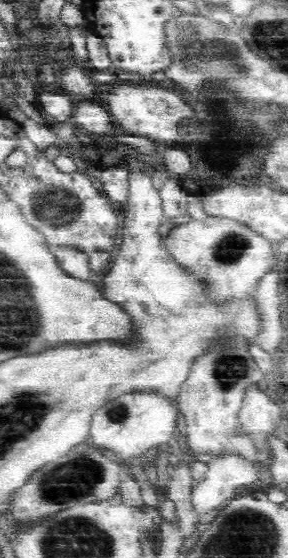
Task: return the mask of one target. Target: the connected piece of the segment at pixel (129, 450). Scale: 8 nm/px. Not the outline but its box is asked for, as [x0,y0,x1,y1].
[90,391,180,460]

